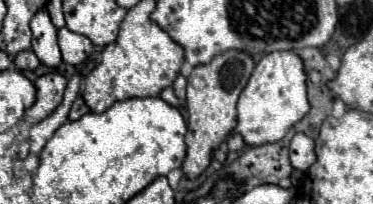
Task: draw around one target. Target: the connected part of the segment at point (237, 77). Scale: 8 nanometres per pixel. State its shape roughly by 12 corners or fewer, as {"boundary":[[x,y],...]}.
{"boundary":[[223,51],[187,77],[187,157],[199,177],[237,123],[253,73],[247,51]]}

